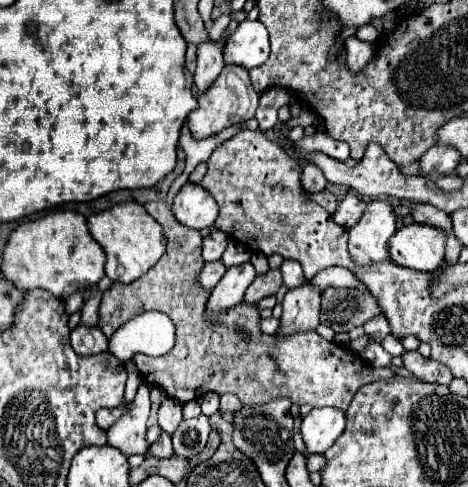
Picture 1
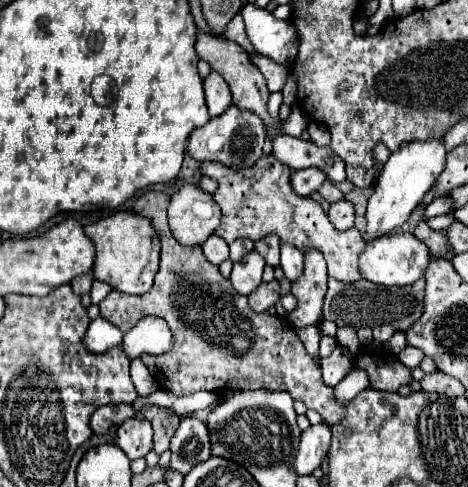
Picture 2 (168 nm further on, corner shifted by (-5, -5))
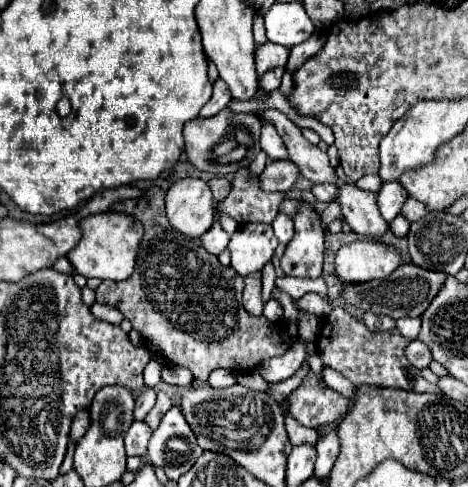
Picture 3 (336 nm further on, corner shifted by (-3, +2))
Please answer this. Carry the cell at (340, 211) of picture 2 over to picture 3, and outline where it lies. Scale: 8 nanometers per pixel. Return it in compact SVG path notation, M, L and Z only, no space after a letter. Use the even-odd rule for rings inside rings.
M314 183L310 191L322 203L330 203L330 201L336 199L336 187L330 185L330 183Z

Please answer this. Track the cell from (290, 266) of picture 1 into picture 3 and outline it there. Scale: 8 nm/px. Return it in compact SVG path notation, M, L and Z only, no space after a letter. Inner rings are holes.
M278 211L276 219L272 221L272 227L274 227L274 233L276 233L278 241L284 243L284 245L288 245L290 239L294 237L294 223L292 223L292 217L286 215L286 213L282 213L282 211Z

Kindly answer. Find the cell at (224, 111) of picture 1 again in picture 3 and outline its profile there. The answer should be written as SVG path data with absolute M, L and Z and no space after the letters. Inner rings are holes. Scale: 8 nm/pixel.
M228 109L220 111L216 117L210 117L210 119L194 119L190 123L184 125L184 151L188 155L188 161L200 169L200 171L206 171L206 173L212 173L216 177L228 177L228 175L234 175L238 169L242 167L248 167L256 155L260 153L260 119L258 115L254 113L232 113ZM224 141L234 141L236 147L234 151L230 153L232 159L208 159L214 155L214 147L218 143L224 143Z

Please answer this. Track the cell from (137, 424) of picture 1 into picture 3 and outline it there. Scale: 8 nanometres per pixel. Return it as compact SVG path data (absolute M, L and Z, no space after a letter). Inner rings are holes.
M134 421L126 433L126 453L144 457L150 437L152 437L152 429L144 421Z

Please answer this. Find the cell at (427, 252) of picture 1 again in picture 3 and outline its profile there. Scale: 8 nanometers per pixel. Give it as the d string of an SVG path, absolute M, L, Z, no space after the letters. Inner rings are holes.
M368 239L348 243L334 253L334 275L342 283L384 279L398 265L402 265L402 257L394 247Z

